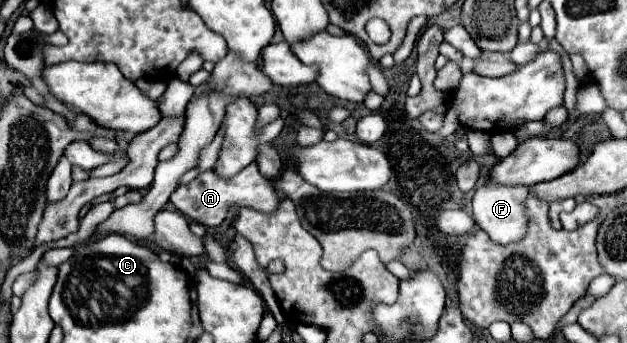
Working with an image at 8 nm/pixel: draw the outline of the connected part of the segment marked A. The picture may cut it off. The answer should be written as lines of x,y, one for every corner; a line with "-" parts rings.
249,164
239,174
229,176
229,178
221,178
213,170
201,172
189,184
179,186
171,194
171,202
181,214
195,220
197,224
203,224
205,228
215,228
227,218
227,212
233,206
247,206
247,208
255,208
259,212
273,212
277,208
277,204
279,204
279,198
275,194
273,182
267,180
265,176
261,176
257,164

